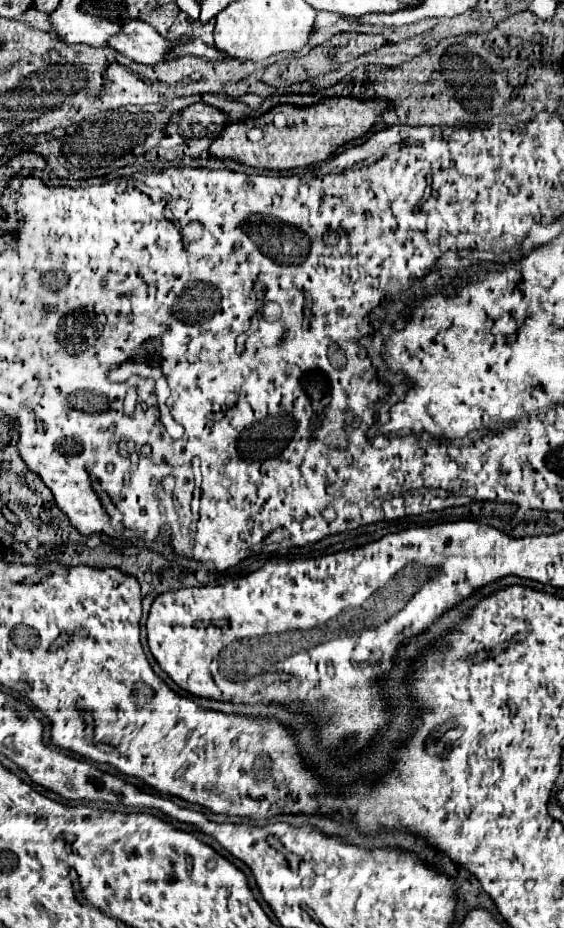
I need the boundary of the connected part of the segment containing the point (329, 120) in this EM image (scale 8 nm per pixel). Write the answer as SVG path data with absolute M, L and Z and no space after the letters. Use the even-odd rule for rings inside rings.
M345 97L323 99L313 107L279 105L255 119L229 123L209 147L209 157L233 159L237 163L273 171L307 167L325 161L337 147L349 143L351 139L363 137L373 127L377 115L381 115L383 109L385 103L377 103L377 99L361 103L361 99L345 99ZM253 129L261 131L259 139L249 139L249 133Z

